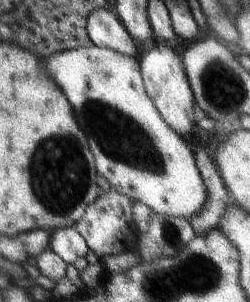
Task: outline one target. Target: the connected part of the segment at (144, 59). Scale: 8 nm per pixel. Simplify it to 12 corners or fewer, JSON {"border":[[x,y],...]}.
{"border":[[159,43],[138,58],[145,92],[180,137],[198,109],[182,58]]}

